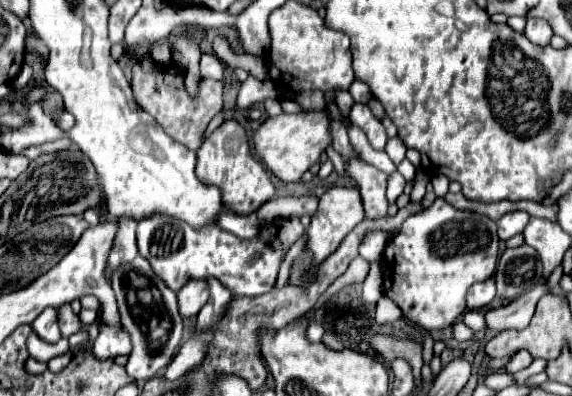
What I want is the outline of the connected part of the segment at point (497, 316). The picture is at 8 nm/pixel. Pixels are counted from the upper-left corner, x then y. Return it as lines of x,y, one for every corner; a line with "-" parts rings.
537,283
537,287
525,291
525,295
519,295
509,305
487,311
485,313
487,327
489,329
497,329
497,331
527,327
529,321
531,321
531,317
533,317
533,313
535,313
537,301
543,295
547,295
547,293
551,293
549,283

